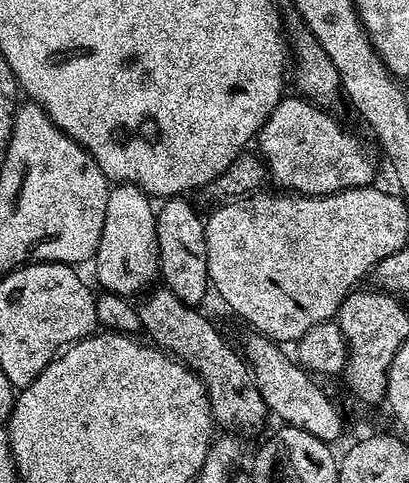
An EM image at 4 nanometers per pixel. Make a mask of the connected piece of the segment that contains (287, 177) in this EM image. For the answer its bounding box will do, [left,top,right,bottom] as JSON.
[256,95,375,196]

